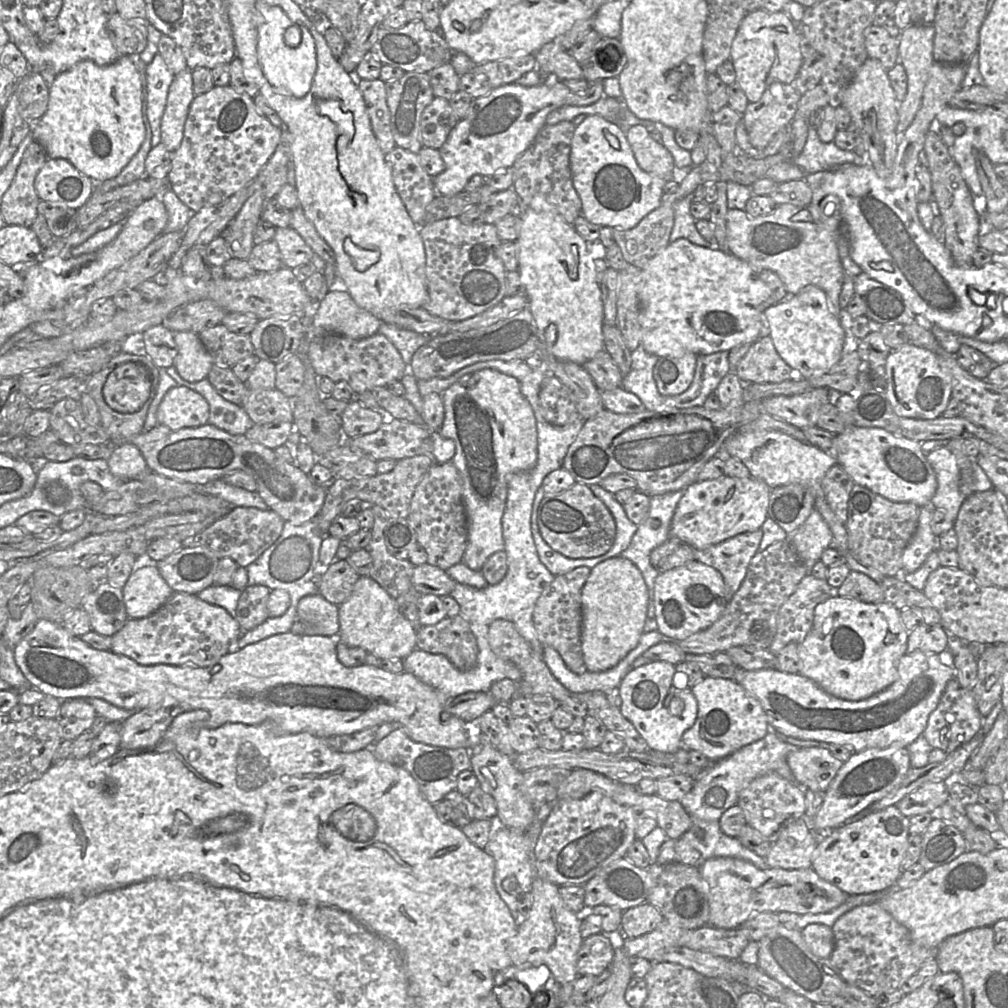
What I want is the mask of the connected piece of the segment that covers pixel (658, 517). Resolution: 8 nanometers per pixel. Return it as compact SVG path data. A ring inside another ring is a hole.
M683 489L661 495L651 496L649 514L647 519L638 526L637 531L634 534L628 548L620 554L621 556L632 561L637 566L637 568L641 571L645 583L648 587L649 602L647 618L644 624L644 632L658 630L654 609L654 583L657 576L659 575L659 571L652 566L650 562L650 554L655 548L662 545L670 537L670 526L673 515L679 501L681 500L685 492L686 490Z

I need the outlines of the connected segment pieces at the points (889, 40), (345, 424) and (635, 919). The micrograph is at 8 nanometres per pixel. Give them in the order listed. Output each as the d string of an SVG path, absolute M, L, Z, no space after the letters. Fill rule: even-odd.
M870 25L864 32L867 55L878 60L886 69L898 61L898 40L891 37L882 27Z
M353 397L341 415L343 434L352 438L372 433L381 426L382 420L381 413L364 406Z
M645 902L623 911L620 931L625 938L635 938L653 931L663 920L660 911Z

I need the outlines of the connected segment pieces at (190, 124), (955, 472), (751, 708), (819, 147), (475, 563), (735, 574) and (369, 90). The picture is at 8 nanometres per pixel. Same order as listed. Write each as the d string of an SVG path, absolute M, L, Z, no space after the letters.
M229 85L214 86L191 103L181 144L172 155L169 188L193 212L217 205L258 176L280 136L281 129L257 112L253 98Z
M940 447L926 453L926 458L931 465L937 480L936 491L931 498L930 504L933 508L942 510L951 521L956 521L963 501L971 494L992 490L993 485L980 466L973 461L974 482L971 486L960 485L960 469L955 456L947 447Z
M706 676L692 688L692 692L698 702L698 716L694 725L682 736L682 745L687 750L697 750L711 761L719 761L761 740L768 733L769 722L761 703L734 680Z
M810 127L805 146L793 162L806 174L831 169L845 163L856 165L869 163L861 159L854 151L840 149L833 141L822 142L817 130Z
M481 369L476 372L466 374L457 382L449 386L442 394L444 404L444 421L439 430L440 434L455 443L455 455L451 460L459 471L462 478L462 494L467 516L468 545L463 556L463 562L472 570L481 571L487 559L495 552L505 550L503 538L502 518L506 508L508 495L508 480L511 474L531 470L537 462L537 427L536 419L531 405L523 396L520 390L519 382L516 378L503 374L494 369Z
M759 529L739 534L705 549L693 548L694 561L711 566L721 573L730 601L744 581L762 538L763 532Z
M379 78L359 80L358 87L365 102L372 131L381 151L386 155L396 147L396 143L391 129L385 82Z

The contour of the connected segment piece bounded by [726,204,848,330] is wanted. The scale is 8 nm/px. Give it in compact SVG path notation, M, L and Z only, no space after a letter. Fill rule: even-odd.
M792 204L777 205L768 215L750 217L745 210L728 209L727 242L729 252L747 262L755 270L769 269L783 282L788 294L797 294L804 287L814 285L823 290L828 308L846 330L848 320L839 303L844 268L838 252L838 234L819 225L808 207Z

